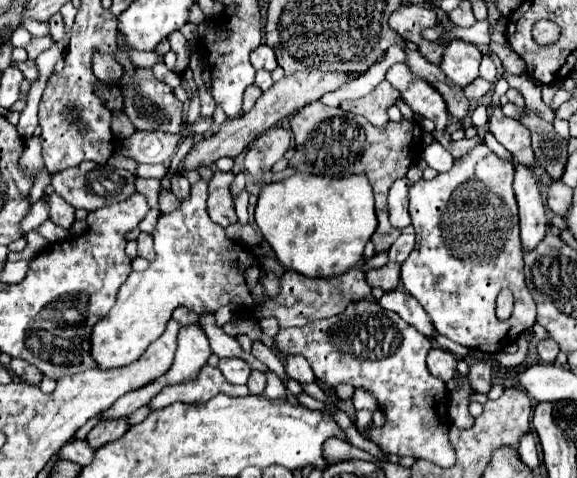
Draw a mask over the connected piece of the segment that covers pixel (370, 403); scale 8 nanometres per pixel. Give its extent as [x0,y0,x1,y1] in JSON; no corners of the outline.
[353,390,379,412]

